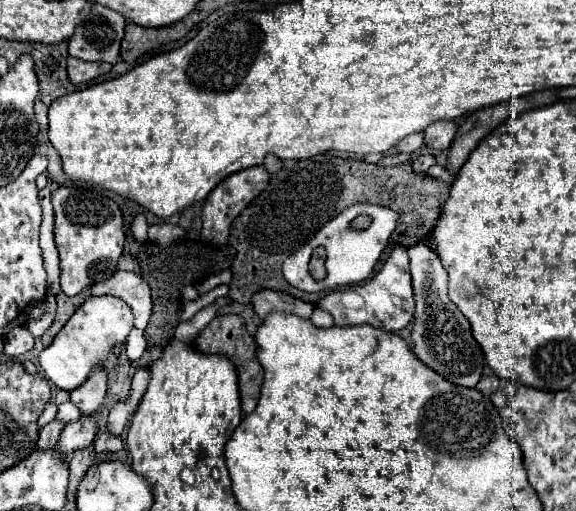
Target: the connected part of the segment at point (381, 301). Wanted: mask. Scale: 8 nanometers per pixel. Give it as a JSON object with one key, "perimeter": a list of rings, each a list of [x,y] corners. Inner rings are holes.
{"perimeter":[[[397,246],[387,258],[387,262],[383,264],[383,268],[369,282],[361,286],[352,285],[333,290],[325,298],[321,298],[317,306],[327,310],[335,318],[337,326],[371,324],[373,328],[381,328],[387,332],[403,330],[413,320],[413,314],[415,314],[407,250],[403,246]]]}

